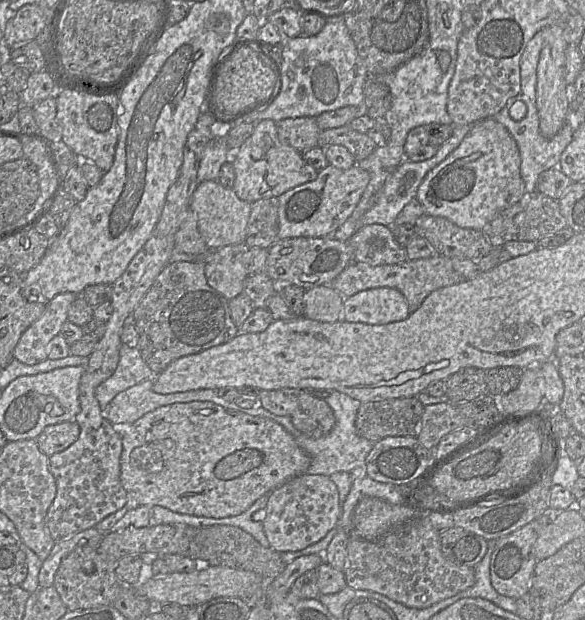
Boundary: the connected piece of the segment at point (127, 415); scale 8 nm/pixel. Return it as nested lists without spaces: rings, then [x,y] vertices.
[[[153,378],[118,393],[103,409],[104,416],[115,426],[128,425],[159,407],[191,401],[210,401],[217,405],[228,403],[215,389],[196,389],[168,394],[153,389]]]

